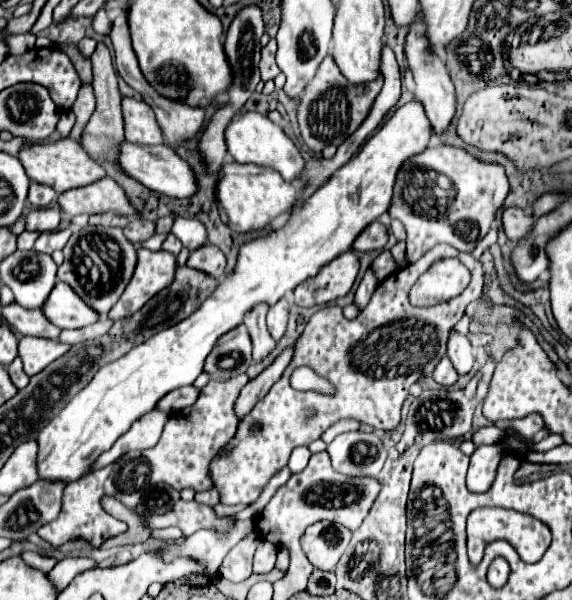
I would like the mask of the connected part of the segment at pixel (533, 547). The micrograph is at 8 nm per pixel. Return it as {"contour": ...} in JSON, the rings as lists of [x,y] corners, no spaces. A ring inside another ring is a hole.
{"contour":[[[504,508],[474,510],[468,516],[468,558],[474,566],[478,566],[482,562],[484,548],[494,540],[508,540],[518,550],[518,554],[524,562],[538,562],[544,556],[546,548],[550,546],[552,532],[544,522],[540,522],[536,518],[528,518],[526,514],[516,514],[514,510],[504,510]]]}

